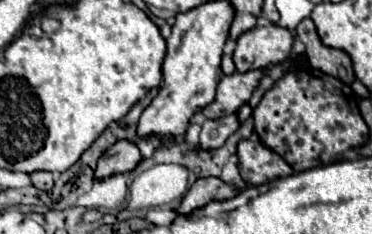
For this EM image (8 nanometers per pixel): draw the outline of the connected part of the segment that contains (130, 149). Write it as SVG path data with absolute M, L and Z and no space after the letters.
M118 140L100 158L96 168L96 178L108 178L108 174L126 174L138 166L142 160L140 150L130 140Z

